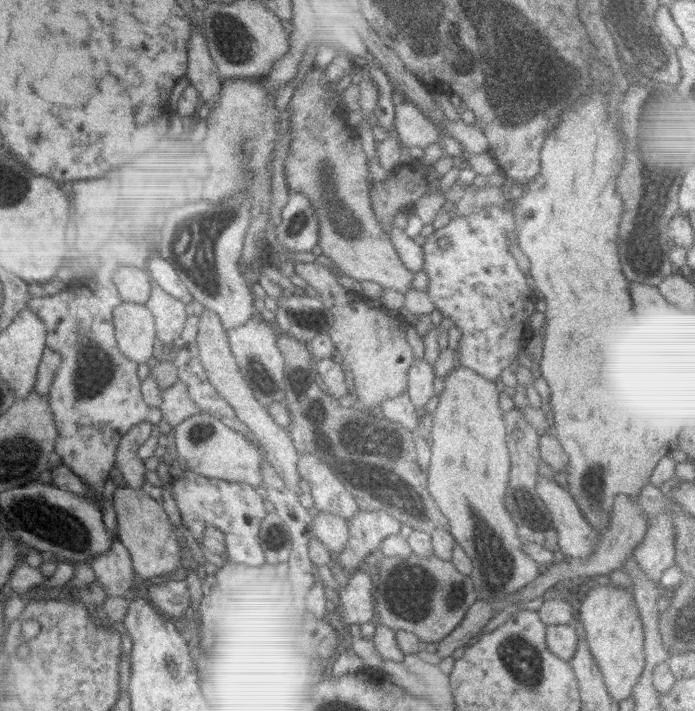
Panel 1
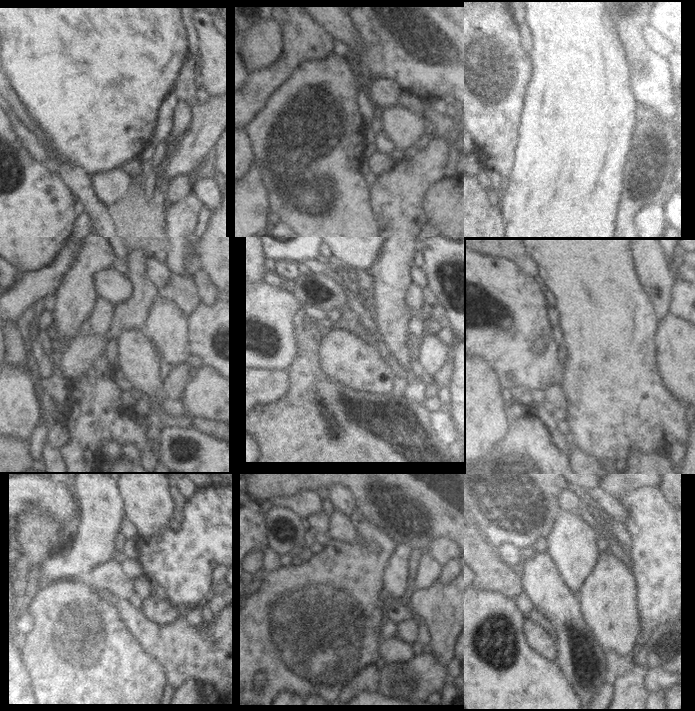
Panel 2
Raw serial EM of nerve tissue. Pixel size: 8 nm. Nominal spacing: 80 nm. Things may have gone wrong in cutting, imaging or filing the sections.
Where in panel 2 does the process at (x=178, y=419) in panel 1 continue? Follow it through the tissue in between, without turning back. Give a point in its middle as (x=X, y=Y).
(x=208, y=395)

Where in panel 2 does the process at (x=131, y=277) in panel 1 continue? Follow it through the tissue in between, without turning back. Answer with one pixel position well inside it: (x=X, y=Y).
(x=111, y=284)

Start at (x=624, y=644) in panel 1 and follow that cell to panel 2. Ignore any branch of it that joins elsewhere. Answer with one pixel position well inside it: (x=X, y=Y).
(x=609, y=601)

